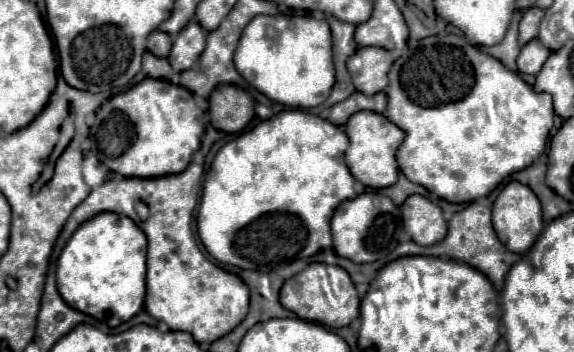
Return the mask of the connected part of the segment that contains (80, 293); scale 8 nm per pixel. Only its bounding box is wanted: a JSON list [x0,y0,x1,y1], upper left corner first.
[57,213,147,327]

